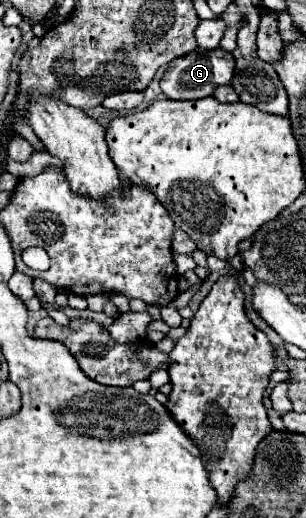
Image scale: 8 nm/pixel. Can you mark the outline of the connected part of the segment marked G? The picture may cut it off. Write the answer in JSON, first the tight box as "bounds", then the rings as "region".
{"bounds":[160,49,234,101],"region":[[[214,49],[208,53],[188,53],[168,65],[160,79],[160,87],[168,99],[174,101],[196,101],[214,95],[214,89],[220,85],[230,85],[234,77],[234,57],[224,49]]]}

